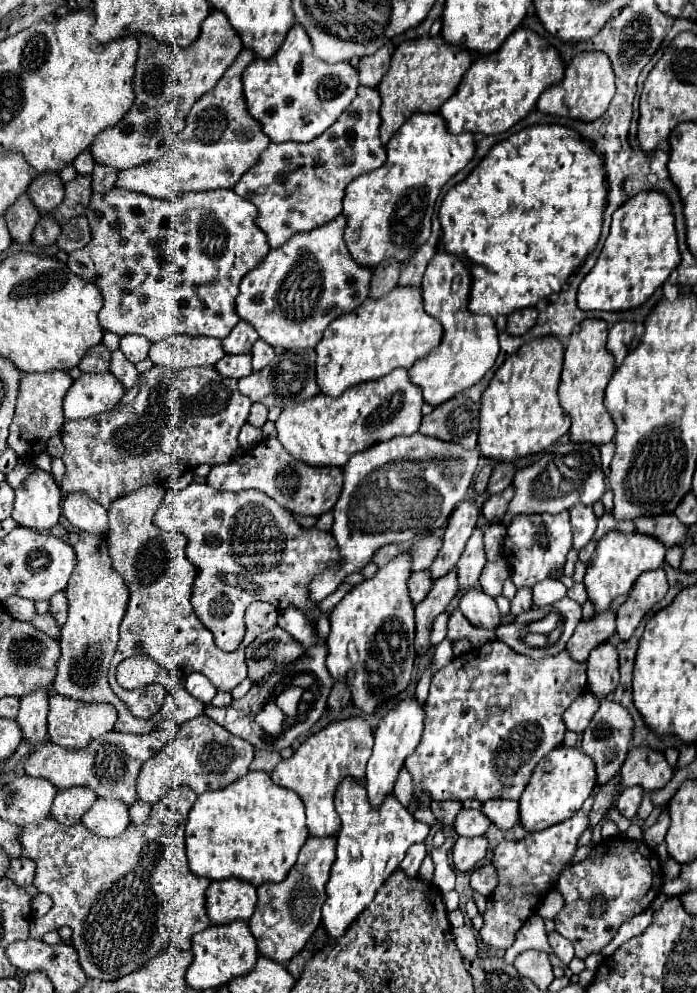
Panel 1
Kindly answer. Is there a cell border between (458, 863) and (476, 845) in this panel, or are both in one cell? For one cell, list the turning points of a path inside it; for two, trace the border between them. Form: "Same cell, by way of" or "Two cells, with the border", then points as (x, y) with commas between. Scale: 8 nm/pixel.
Same cell, by way of (463, 865)

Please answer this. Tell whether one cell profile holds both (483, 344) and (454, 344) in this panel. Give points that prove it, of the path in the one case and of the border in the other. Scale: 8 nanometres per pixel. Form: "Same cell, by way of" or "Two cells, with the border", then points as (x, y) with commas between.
Same cell, by way of (462, 337)

